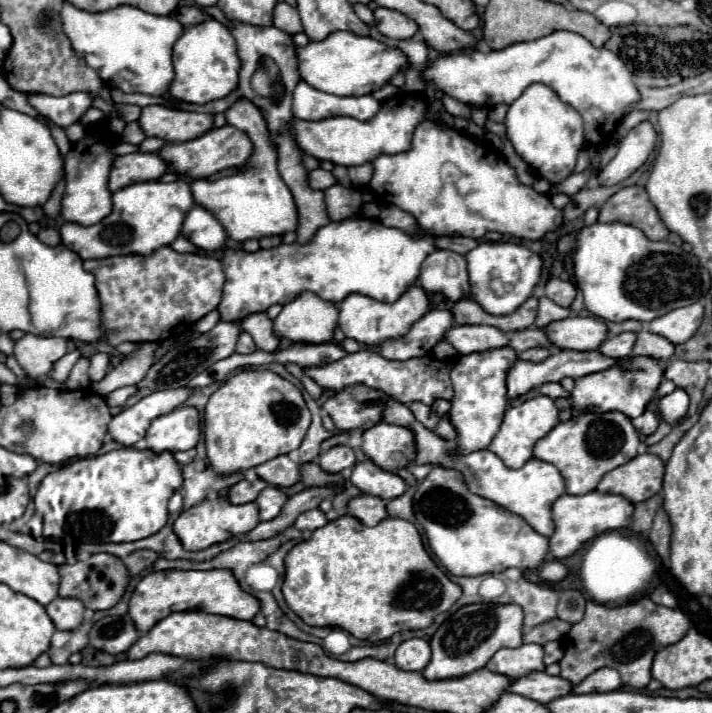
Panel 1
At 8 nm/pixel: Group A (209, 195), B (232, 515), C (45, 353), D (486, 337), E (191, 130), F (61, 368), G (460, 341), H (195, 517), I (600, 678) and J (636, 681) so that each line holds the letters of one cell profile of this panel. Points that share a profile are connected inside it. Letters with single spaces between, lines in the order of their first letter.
A
B H
C
D G
E
F
I
J

